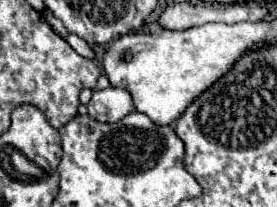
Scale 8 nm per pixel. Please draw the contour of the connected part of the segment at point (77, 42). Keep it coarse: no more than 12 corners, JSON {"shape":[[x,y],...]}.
{"shape":[[69,35],[67,41],[79,55],[93,57],[81,37]]}

